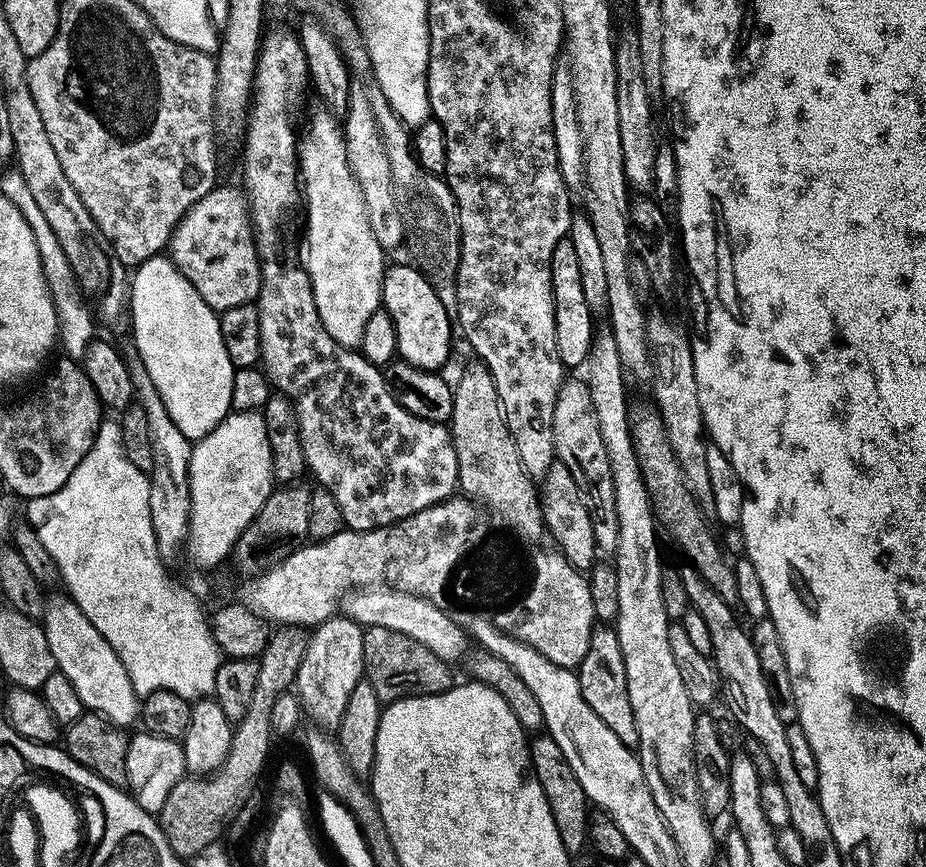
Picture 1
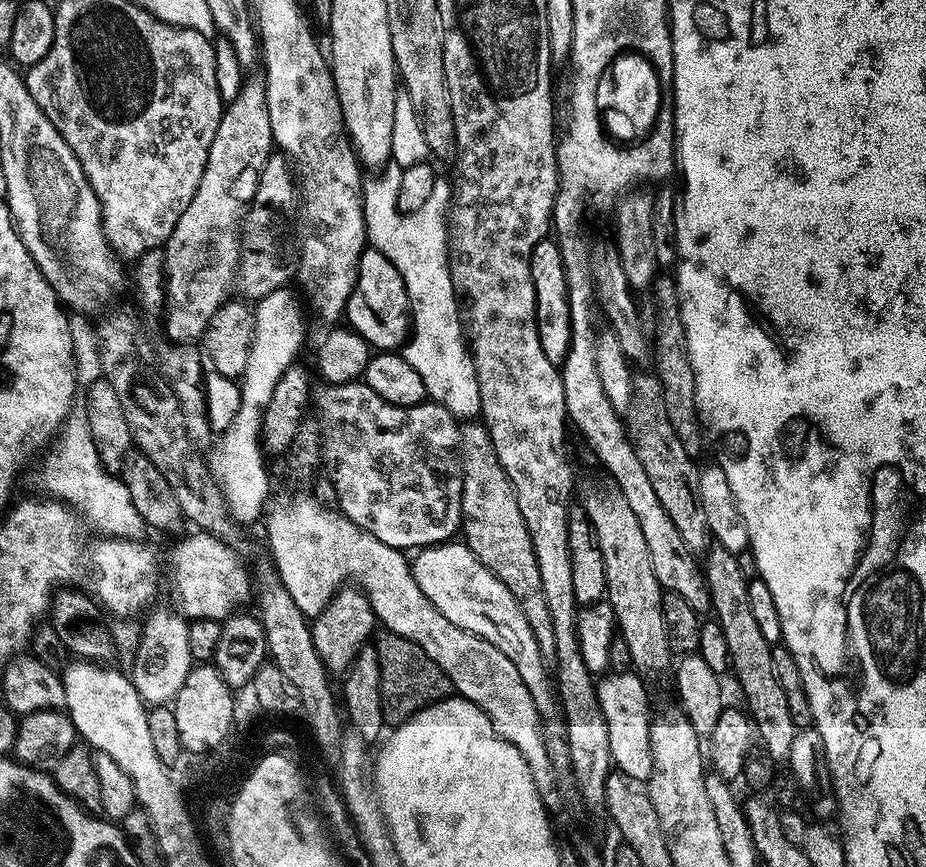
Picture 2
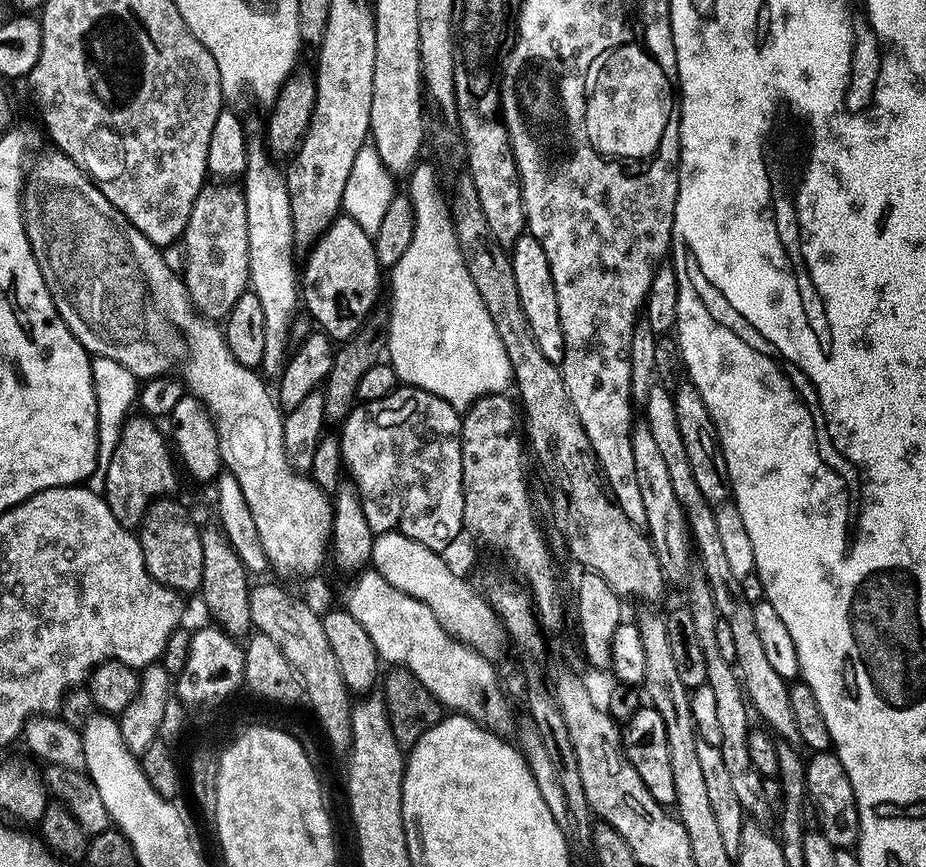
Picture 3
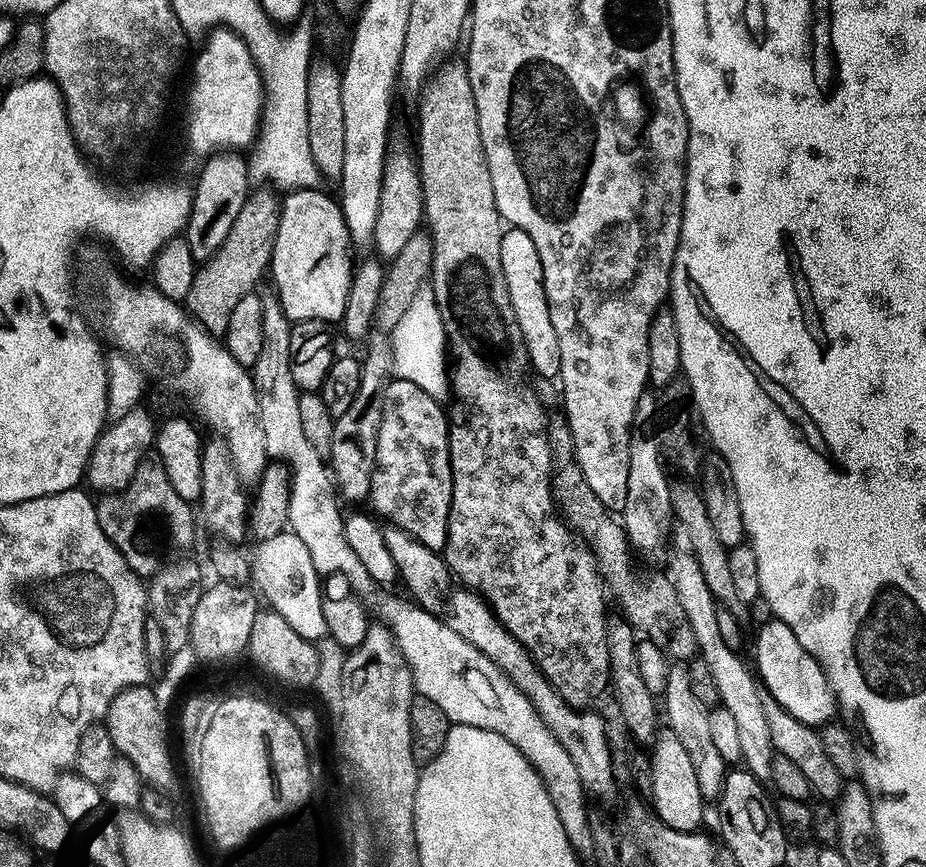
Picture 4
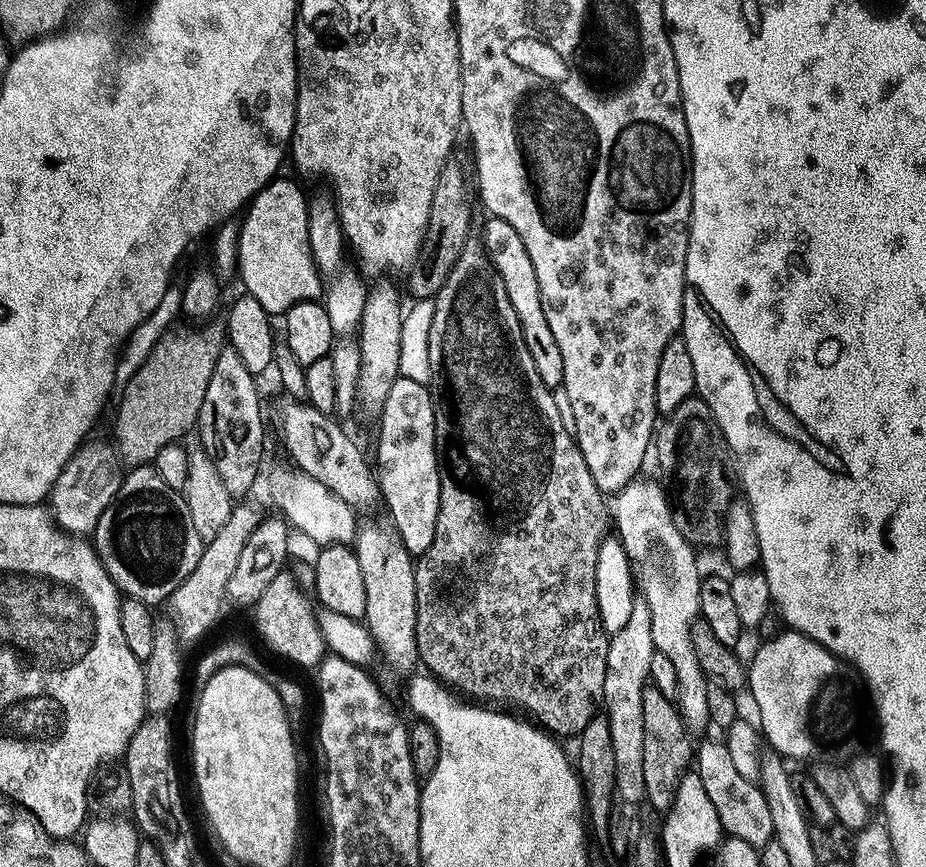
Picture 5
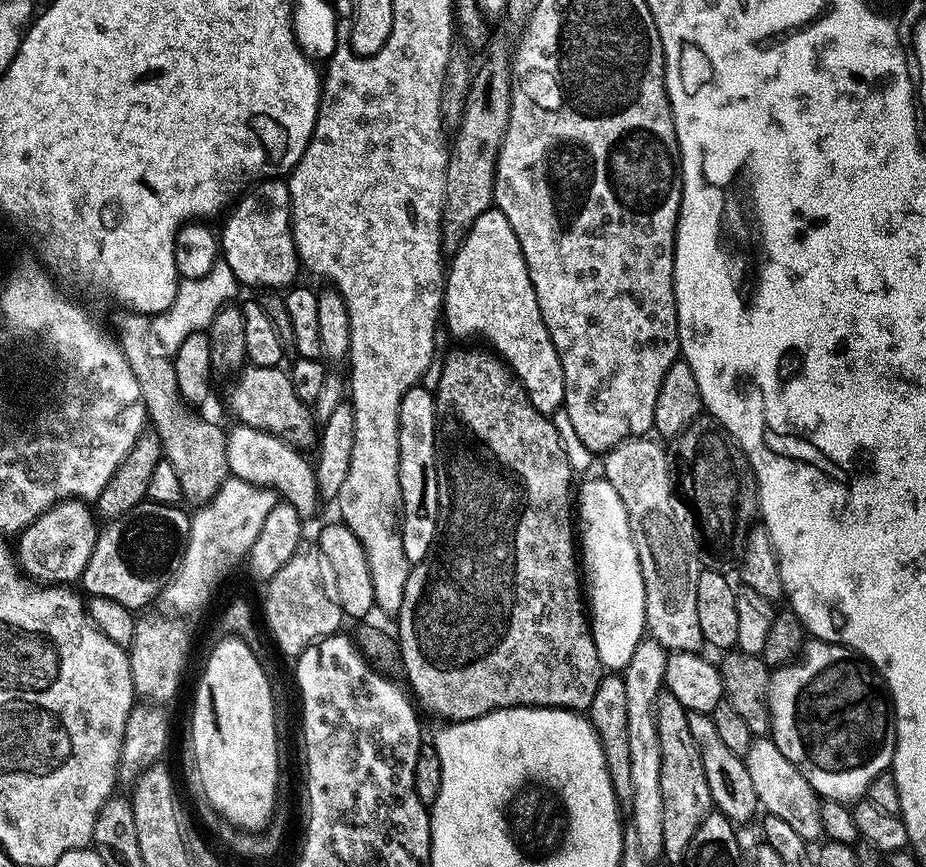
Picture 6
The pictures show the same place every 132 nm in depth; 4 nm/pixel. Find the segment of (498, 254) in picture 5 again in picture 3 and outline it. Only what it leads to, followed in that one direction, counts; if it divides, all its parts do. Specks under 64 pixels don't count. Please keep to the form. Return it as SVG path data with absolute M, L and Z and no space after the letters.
M527 234L521 236L521 240L510 248L514 282L518 286L518 298L522 302L526 322L530 322L530 330L534 334L534 342L538 346L538 350L542 350L542 354L550 363L559 366L564 360L564 335L558 314L558 298L550 274L550 262L546 258L542 246L534 237Z

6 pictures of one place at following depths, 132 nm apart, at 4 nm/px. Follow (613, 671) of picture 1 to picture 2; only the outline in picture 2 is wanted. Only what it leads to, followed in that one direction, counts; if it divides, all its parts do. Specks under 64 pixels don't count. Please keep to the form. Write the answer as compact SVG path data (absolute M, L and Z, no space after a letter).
M635 671L612 672L595 681L596 701L606 724L606 738L610 738L610 754L615 771L641 782L652 779L654 754L650 746L650 730L653 713L648 710L648 694L644 690L645 681Z

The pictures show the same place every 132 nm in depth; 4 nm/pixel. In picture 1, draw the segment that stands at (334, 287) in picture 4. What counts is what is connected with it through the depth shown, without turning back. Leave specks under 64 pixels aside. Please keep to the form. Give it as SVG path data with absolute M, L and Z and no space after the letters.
M389 263L384 270L384 277L380 283L380 299L383 311L392 317L396 327L396 351L399 359L406 364L413 364L427 372L435 372L443 369L448 355L452 352L452 328L454 332L454 320L450 315L450 308L444 305L442 297L436 293L433 281L415 263L392 264Z

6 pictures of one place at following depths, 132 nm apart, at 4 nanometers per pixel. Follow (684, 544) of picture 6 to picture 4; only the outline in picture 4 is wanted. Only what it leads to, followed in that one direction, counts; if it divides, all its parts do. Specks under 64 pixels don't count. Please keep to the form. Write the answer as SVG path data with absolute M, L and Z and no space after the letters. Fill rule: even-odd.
M676 662L668 669L666 686L662 693L662 716L666 726L674 730L674 734L682 742L690 763L694 766L694 774L698 777L698 790L702 790L702 798L706 802L720 799L720 791L724 785L724 778L730 771L730 766L718 754L715 743L710 735L709 708L702 706L690 687L688 669L683 663ZM664 699L664 700L663 700Z

